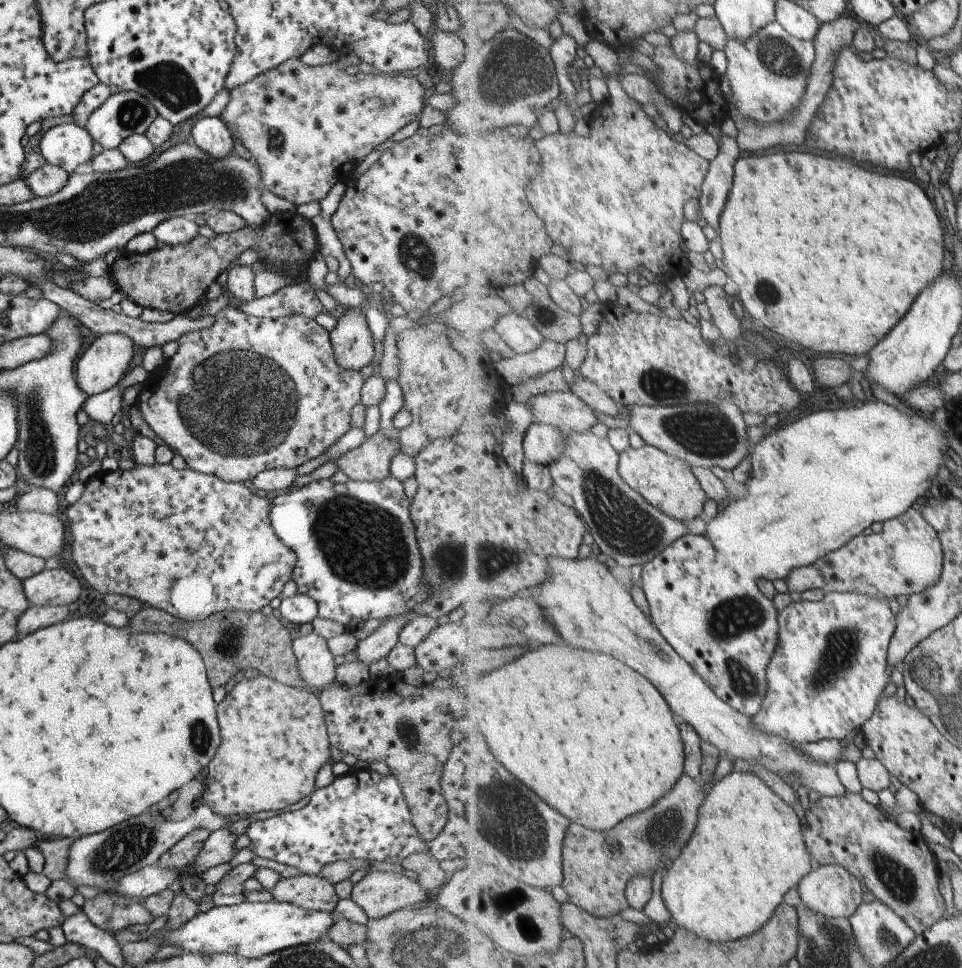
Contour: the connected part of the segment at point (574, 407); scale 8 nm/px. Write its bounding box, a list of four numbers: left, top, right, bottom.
[521,390,597,433]

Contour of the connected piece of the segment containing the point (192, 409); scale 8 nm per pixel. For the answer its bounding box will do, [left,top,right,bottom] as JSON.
[134,304,367,485]

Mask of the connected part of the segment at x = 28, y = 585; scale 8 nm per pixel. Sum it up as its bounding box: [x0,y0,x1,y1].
[22,569,80,606]

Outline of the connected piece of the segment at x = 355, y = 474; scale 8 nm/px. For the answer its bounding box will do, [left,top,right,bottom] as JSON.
[334,431,399,481]

